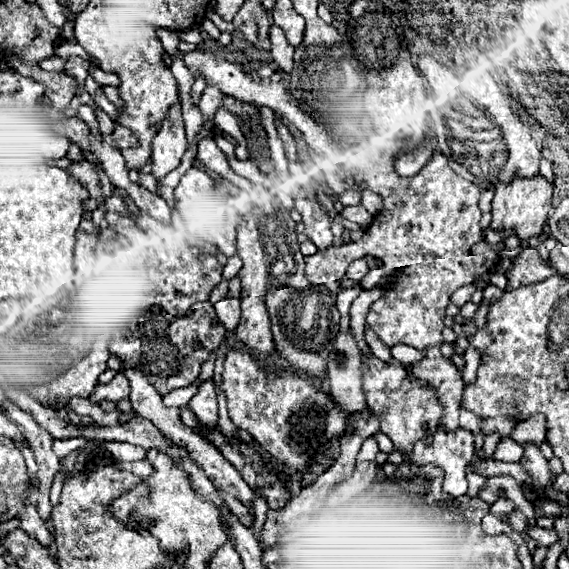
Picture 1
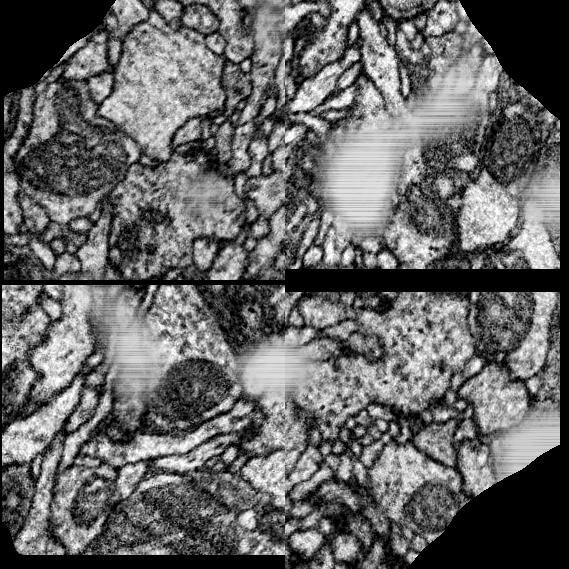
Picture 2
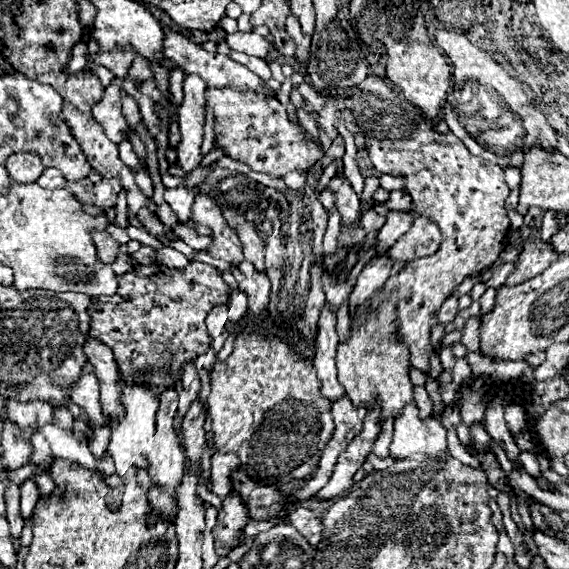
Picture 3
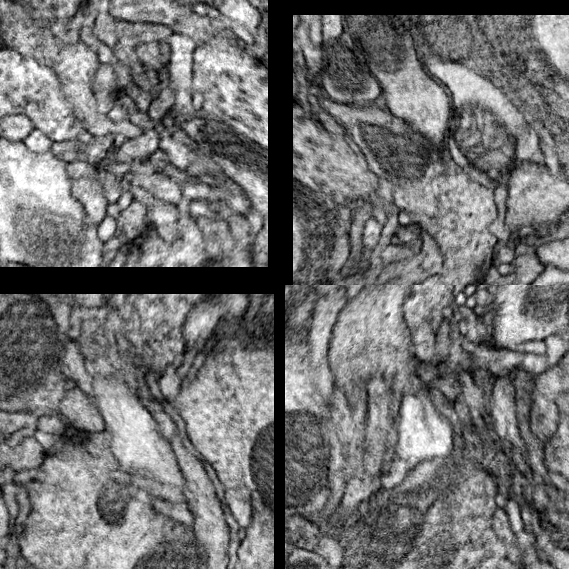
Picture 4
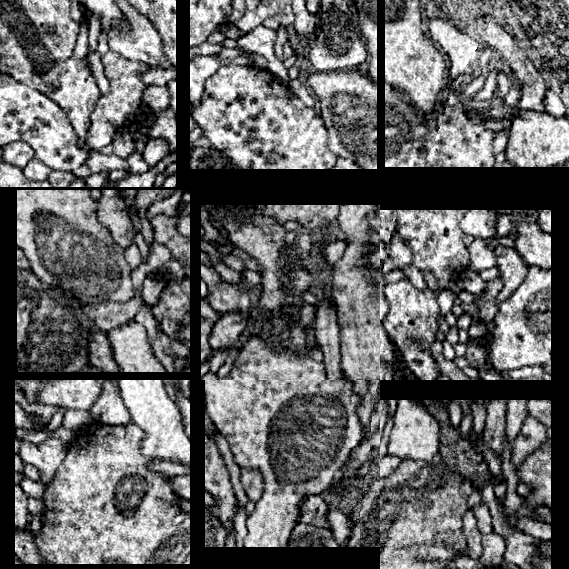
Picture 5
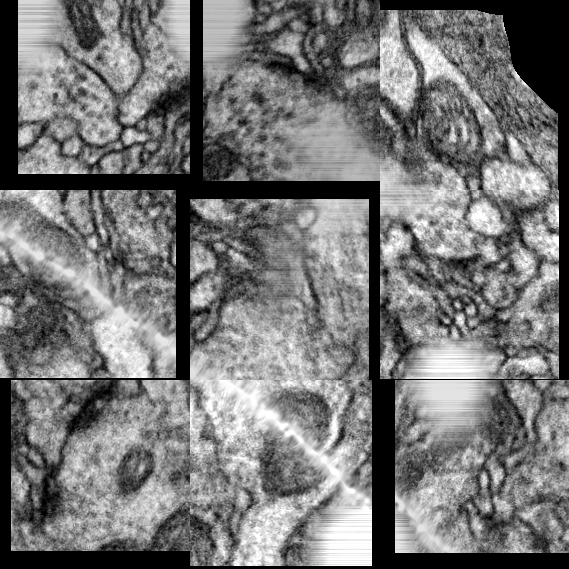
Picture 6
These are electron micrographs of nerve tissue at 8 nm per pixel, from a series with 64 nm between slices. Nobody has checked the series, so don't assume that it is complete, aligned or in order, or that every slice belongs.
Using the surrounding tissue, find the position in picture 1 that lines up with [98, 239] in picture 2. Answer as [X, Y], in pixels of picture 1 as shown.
[133, 377]

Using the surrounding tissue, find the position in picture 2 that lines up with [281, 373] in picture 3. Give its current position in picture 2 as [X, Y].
[222, 334]

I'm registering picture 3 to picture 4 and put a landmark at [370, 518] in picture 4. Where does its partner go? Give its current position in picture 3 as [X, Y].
[362, 492]

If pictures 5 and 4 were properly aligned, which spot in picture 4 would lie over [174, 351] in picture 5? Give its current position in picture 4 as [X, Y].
[143, 363]

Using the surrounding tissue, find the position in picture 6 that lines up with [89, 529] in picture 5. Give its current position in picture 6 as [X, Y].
[90, 516]

